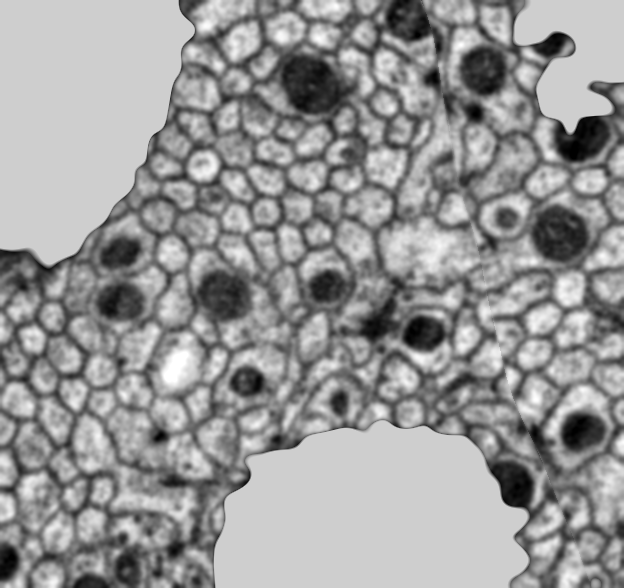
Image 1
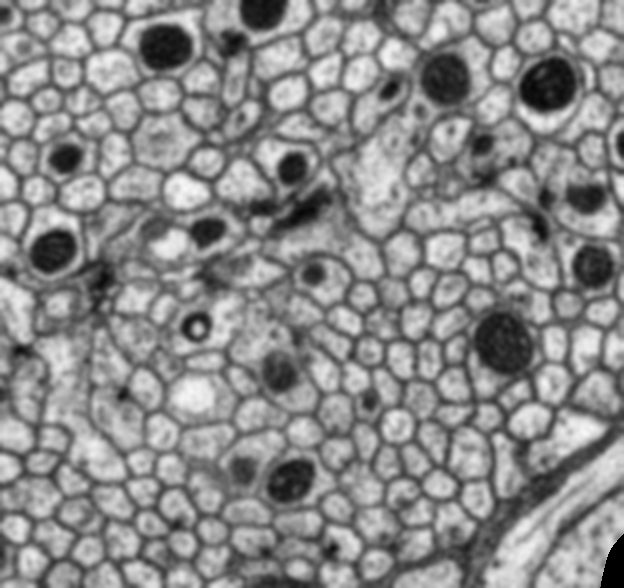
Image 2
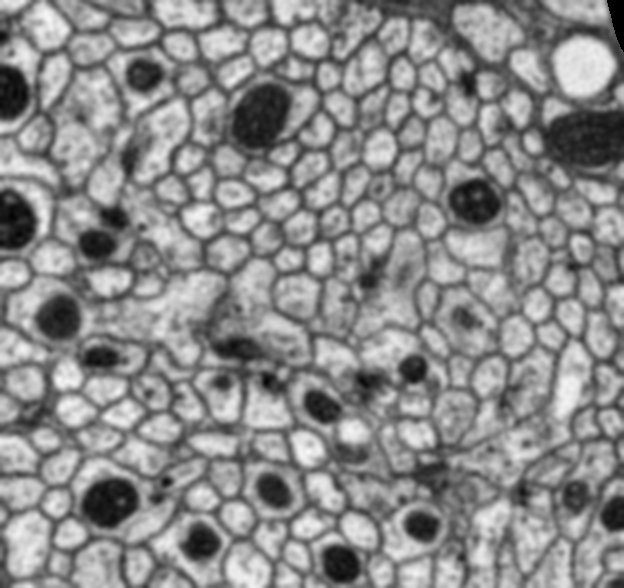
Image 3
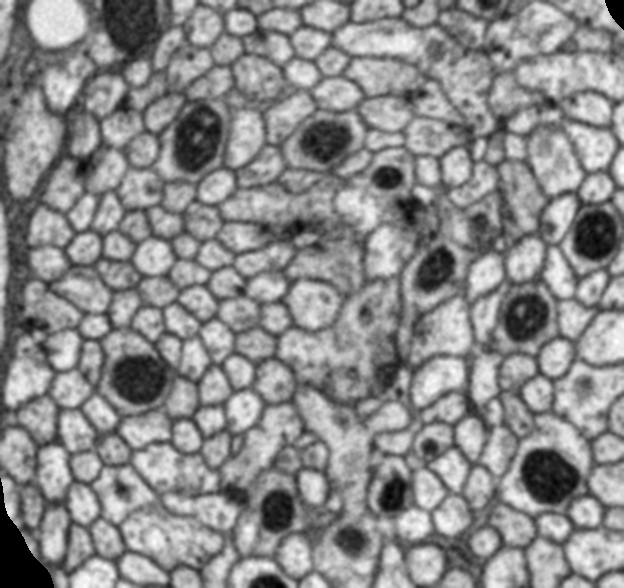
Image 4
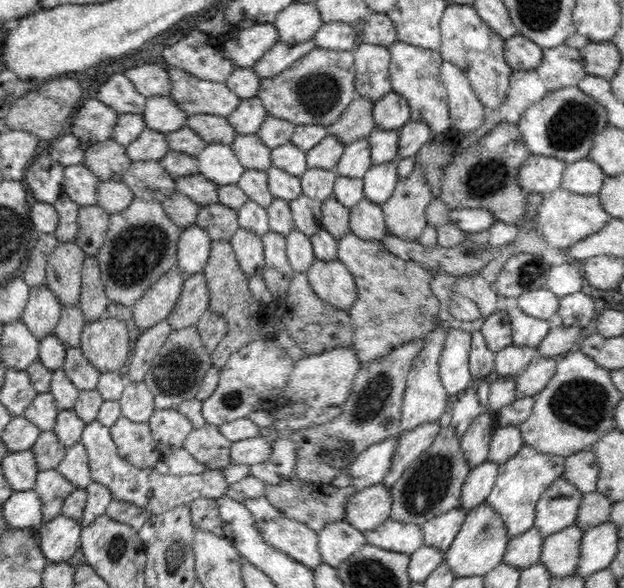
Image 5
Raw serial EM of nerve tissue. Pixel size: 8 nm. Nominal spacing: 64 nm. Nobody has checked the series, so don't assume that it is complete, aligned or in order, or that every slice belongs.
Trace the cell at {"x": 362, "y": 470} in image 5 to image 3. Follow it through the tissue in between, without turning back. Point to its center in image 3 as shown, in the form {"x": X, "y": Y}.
{"x": 310, "y": 451}

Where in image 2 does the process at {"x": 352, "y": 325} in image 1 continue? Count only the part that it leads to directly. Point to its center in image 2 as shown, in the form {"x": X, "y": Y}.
{"x": 319, "y": 227}

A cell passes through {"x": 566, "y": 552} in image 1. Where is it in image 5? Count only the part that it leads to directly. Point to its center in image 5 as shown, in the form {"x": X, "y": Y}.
{"x": 597, "y": 545}

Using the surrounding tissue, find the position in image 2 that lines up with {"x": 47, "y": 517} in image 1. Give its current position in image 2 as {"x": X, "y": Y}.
{"x": 15, "y": 482}

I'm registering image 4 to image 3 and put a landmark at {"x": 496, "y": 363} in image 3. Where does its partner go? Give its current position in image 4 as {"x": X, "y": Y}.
{"x": 369, "y": 110}

